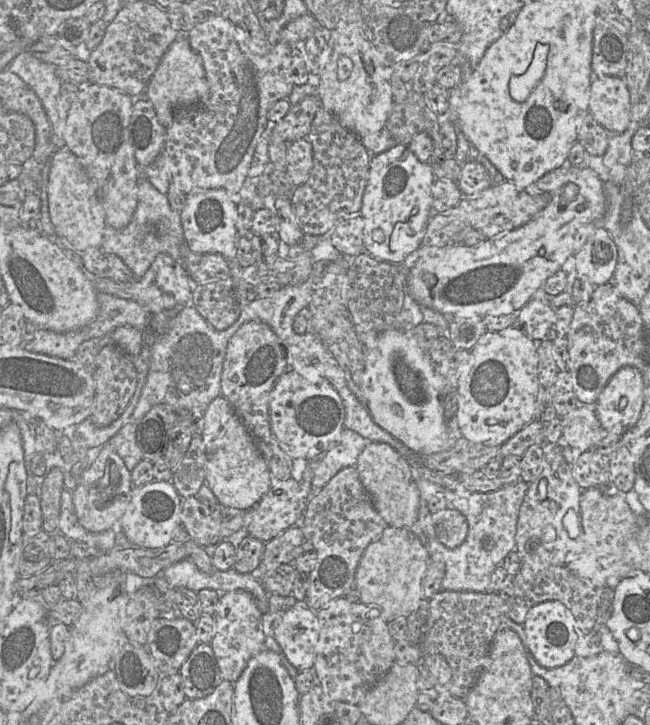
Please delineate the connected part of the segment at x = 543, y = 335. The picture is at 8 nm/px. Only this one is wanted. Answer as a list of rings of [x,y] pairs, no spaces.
[[[540,297],[531,298],[517,317],[517,326],[530,339],[547,340],[554,325],[555,309]]]

